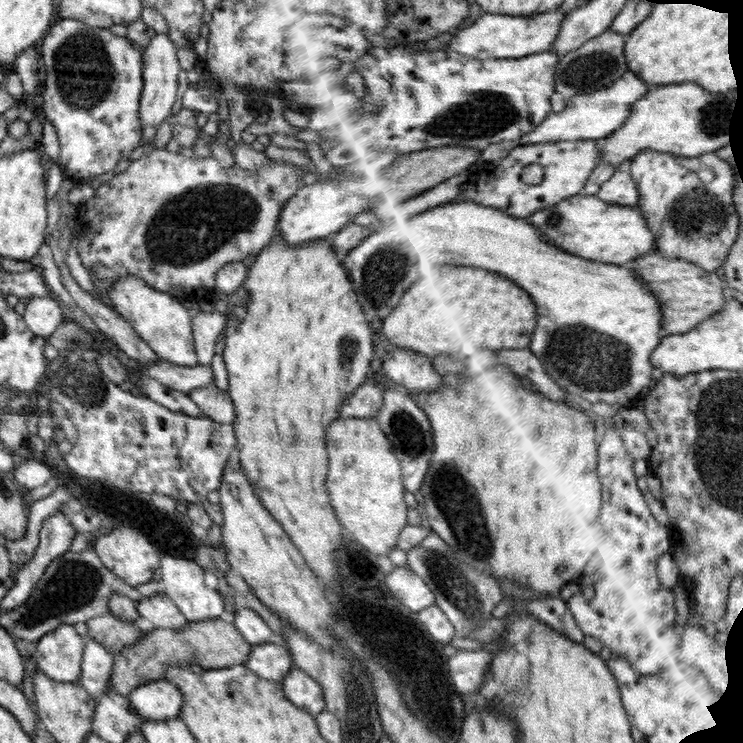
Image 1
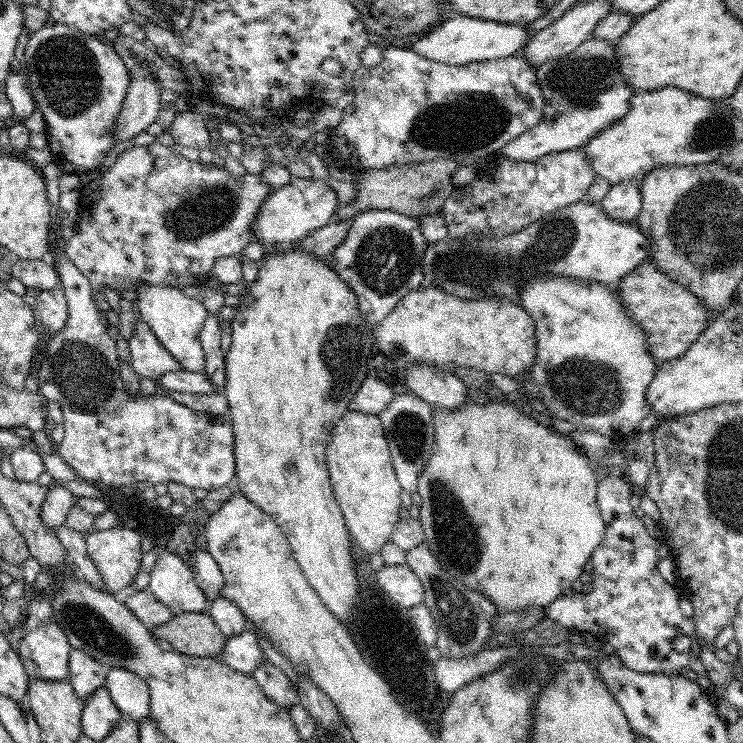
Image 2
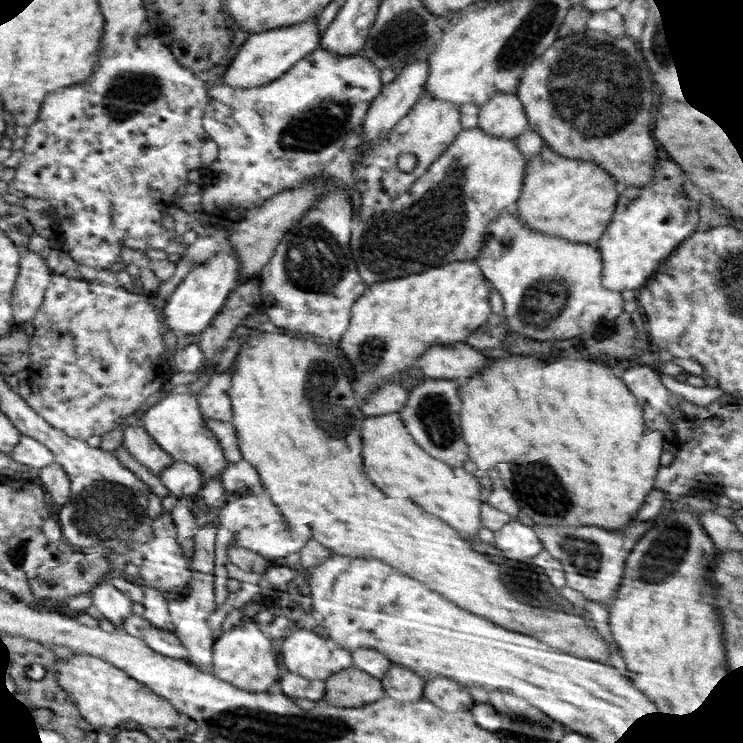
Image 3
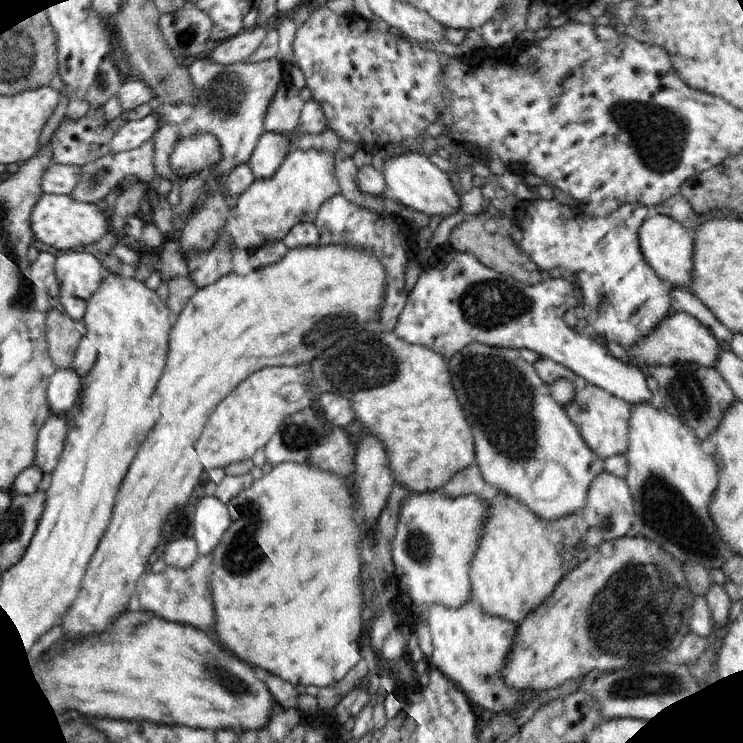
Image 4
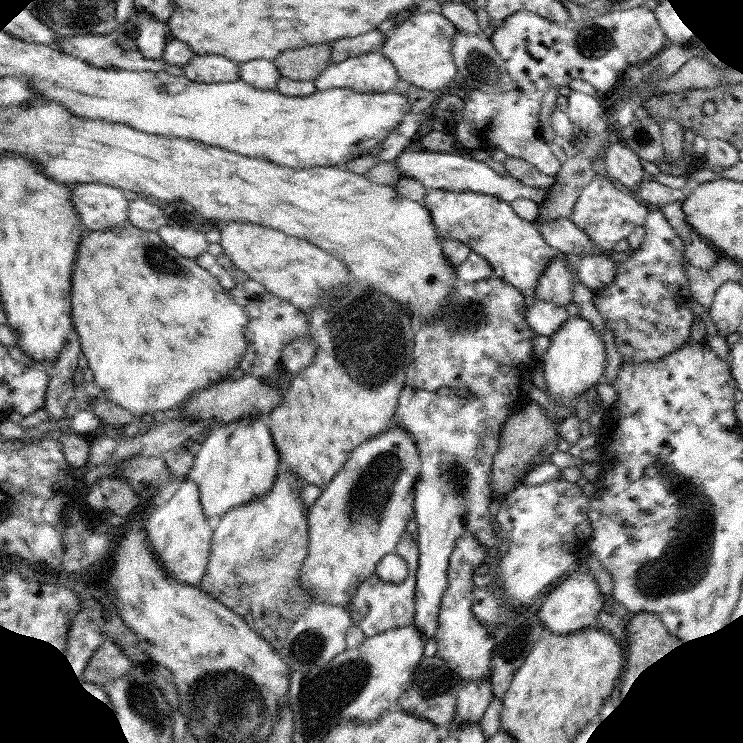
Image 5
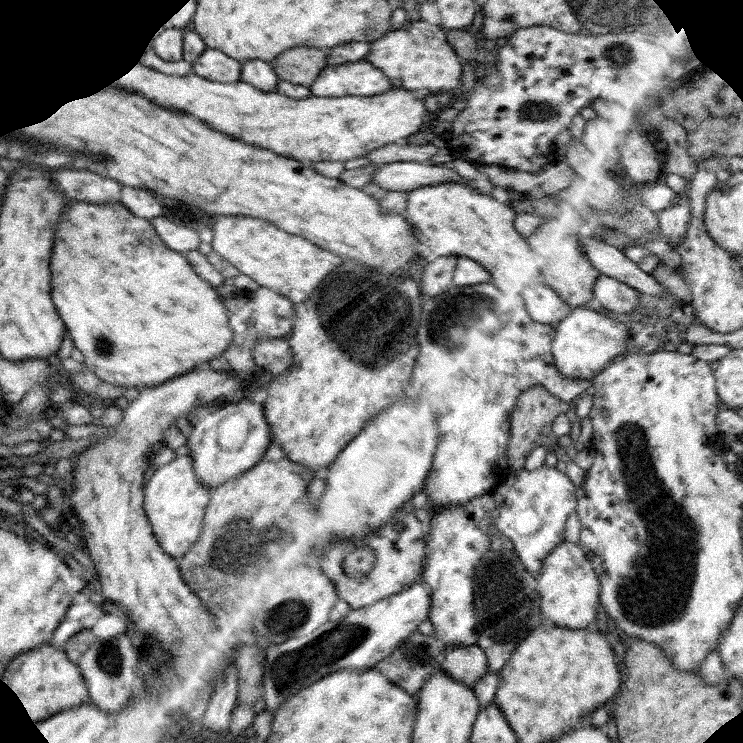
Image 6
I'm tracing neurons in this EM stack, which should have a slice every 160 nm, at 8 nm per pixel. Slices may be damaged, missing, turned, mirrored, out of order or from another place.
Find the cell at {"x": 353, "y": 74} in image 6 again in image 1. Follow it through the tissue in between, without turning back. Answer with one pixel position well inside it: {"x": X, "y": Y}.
{"x": 182, "y": 580}

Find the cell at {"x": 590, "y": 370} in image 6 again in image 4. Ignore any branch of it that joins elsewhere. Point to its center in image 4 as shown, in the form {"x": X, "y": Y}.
{"x": 413, "y": 180}

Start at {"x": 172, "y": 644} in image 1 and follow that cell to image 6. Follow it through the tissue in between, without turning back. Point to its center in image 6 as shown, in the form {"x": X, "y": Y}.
{"x": 300, "y": 66}

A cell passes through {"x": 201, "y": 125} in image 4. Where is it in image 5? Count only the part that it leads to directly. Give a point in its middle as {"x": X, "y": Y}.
{"x": 454, "y": 172}

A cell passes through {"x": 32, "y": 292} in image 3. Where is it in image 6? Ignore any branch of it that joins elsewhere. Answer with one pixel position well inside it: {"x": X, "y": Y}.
{"x": 722, "y": 302}

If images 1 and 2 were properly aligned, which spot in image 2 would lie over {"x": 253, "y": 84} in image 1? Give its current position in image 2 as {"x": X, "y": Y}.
{"x": 249, "y": 77}

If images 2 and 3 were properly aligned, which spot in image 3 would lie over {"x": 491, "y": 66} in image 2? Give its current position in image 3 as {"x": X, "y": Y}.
{"x": 323, "y": 48}

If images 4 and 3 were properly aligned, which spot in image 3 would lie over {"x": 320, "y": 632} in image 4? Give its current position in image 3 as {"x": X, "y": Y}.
{"x": 599, "y": 437}

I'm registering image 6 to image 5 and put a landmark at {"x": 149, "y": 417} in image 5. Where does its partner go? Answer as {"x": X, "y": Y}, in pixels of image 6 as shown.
{"x": 137, "y": 403}

